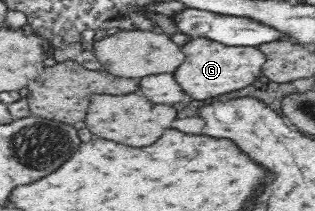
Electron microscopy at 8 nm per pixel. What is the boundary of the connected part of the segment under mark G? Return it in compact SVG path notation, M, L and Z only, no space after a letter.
M203 37L189 41L182 46L182 50L185 63L175 71L175 79L179 81L185 93L189 93L193 99L199 99L199 101L251 85L262 75L262 67L266 62L266 55L260 48L223 45Z

